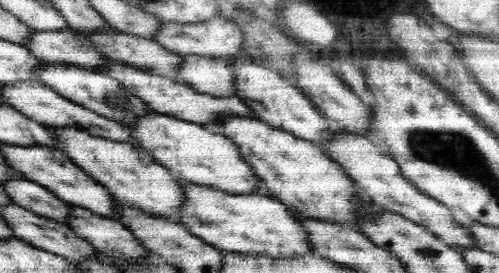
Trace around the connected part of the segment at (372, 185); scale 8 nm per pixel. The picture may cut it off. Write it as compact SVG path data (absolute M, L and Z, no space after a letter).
M343 129L335 130L334 138L328 142L325 149L328 156L340 164L344 173L354 181L364 201L371 201L377 206L407 218L410 222L423 226L430 234L437 236L452 249L477 248L468 227L459 224L446 205L416 188L413 181L402 175L400 166L390 155L384 156L380 153L376 142L369 136L352 134Z

